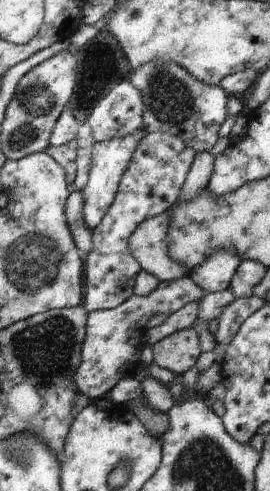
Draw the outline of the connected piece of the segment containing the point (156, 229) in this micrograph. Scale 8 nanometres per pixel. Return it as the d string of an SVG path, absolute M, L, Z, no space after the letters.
M171 208L166 213L141 222L128 239L131 256L140 263L142 269L153 274L160 281L171 281L188 276L184 267L169 257L168 232L170 215Z

